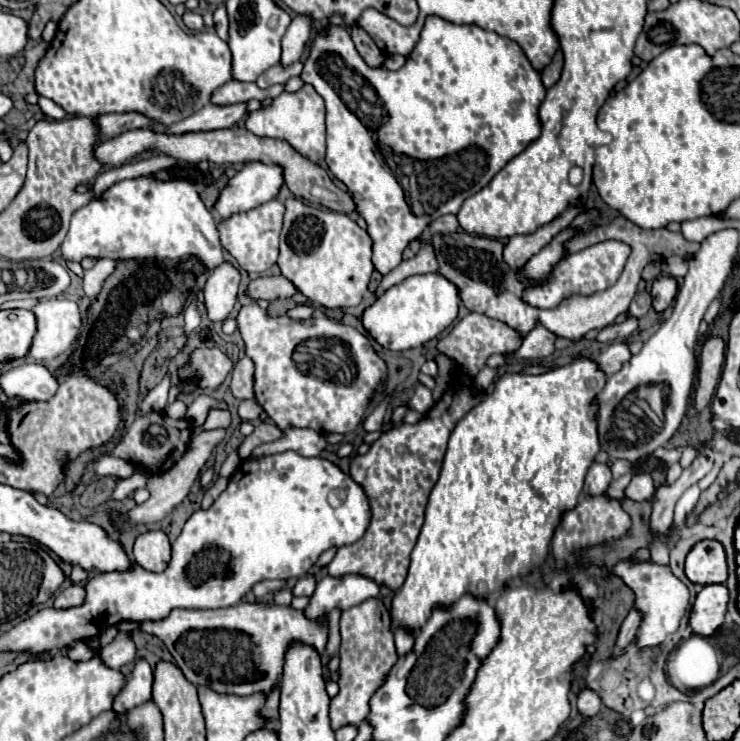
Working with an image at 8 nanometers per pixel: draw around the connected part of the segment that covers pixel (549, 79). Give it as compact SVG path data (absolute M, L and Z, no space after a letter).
M558 50L552 58L552 62L540 72L540 78L542 78L542 84L546 88L550 88L558 78L560 78L560 72L562 72L562 52Z

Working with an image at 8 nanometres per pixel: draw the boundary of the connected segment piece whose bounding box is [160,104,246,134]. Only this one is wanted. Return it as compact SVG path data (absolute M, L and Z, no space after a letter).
M208 104L196 114L160 128L162 134L188 134L188 132L212 132L220 128L232 128L238 124L246 114L246 104L232 104L232 106L216 106Z

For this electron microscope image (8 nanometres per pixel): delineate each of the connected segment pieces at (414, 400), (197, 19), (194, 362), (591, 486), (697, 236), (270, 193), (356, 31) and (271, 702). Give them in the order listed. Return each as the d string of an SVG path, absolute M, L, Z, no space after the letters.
M424 385L417 386L407 405L410 410L425 414L434 405L432 391Z
M186 12L186 14L182 16L182 20L184 20L184 24L186 24L190 30L202 30L202 28L204 28L204 18L202 18L200 14L196 14L196 12Z
M200 348L192 352L190 366L180 372L180 378L196 378L200 388L218 388L230 370L232 362L224 352L218 348Z
M594 462L590 468L588 468L588 474L586 474L586 482L584 482L584 494L602 494L606 492L608 484L612 482L612 472L606 464L600 464L600 462Z
M706 216L706 218L696 218L696 220L688 220L681 223L681 232L686 240L690 242L701 243L706 236L722 230L720 228L720 218L716 216Z
M248 162L244 168L228 180L214 210L220 218L228 218L236 212L252 210L278 196L284 184L284 174L276 164Z
M350 26L350 36L356 44L356 50L360 52L360 56L364 58L364 62L368 66L382 66L384 54L380 52L380 48L374 44L374 40L360 26Z
M274 690L274 692L268 694L266 704L260 708L260 716L262 716L266 722L278 720L278 700L280 700L280 690Z

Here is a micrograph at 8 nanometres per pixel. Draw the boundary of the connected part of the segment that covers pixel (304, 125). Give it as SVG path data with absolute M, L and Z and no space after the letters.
M304 84L302 90L288 94L282 92L278 98L272 100L272 104L264 110L250 112L246 116L246 128L256 136L268 136L268 138L282 138L290 142L300 154L310 158L312 162L324 160L326 152L326 126L324 126L324 102L314 92L312 86Z

